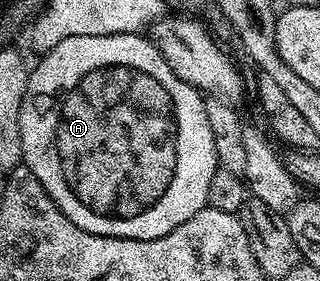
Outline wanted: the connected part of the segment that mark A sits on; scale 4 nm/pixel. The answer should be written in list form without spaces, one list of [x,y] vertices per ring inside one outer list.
[[[135,32],[112,33],[102,37],[68,37],[58,42],[49,53],[41,55],[28,74],[26,94],[22,98],[20,107],[20,133],[22,134],[22,163],[28,167],[42,182],[46,194],[74,222],[74,226],[82,226],[95,236],[121,236],[135,240],[153,240],[170,234],[186,218],[194,218],[198,210],[202,210],[208,203],[207,194],[210,180],[217,170],[216,155],[214,154],[214,134],[210,130],[210,121],[206,118],[205,97],[197,89],[191,88],[162,58],[147,35]]]

